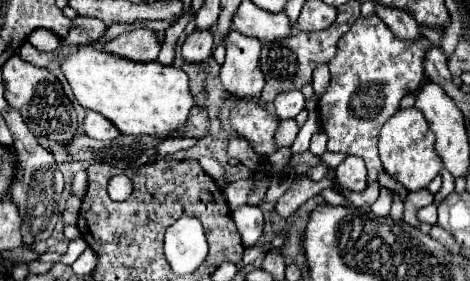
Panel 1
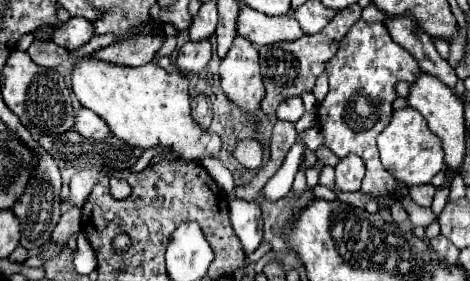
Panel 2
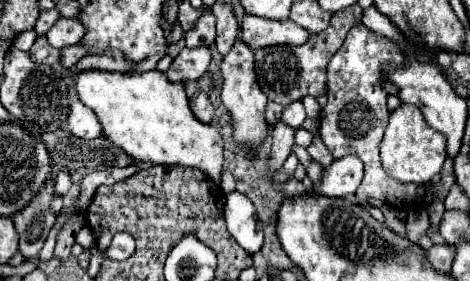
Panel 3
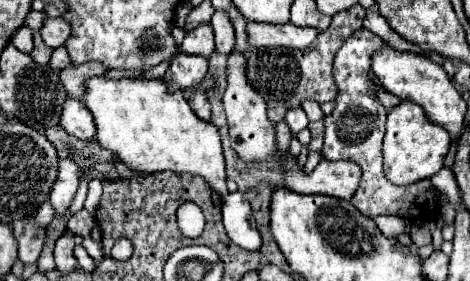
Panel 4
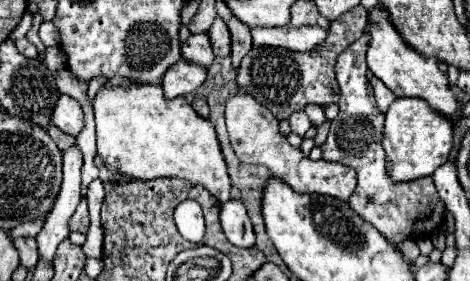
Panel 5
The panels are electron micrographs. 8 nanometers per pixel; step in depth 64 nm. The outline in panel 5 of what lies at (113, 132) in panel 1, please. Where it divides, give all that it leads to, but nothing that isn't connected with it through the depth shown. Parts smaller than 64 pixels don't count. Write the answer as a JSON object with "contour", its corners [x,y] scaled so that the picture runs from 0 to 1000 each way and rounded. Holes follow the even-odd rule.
{"contour":[[[128,342],[123,349],[106,427],[111,427],[111,441],[119,456],[128,456],[132,470],[140,470],[149,484],[162,484],[174,463],[174,448],[179,448],[174,384],[170,384],[166,356],[157,356],[149,342]]]}

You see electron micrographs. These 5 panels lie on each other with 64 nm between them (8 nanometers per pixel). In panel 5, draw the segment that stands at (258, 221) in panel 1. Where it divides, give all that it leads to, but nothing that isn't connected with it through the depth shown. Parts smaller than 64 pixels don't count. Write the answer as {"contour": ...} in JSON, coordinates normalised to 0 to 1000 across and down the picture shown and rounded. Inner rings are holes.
{"contour":[[[485,712],[468,747],[468,797],[481,811],[481,847],[502,875],[540,875],[536,790],[511,712]]]}

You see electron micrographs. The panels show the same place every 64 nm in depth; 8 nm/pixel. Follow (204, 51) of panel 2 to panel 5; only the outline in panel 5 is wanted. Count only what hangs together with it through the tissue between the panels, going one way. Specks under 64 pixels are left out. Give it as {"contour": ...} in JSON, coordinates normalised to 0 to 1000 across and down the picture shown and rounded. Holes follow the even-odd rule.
{"contour":[[[383,214],[349,263],[345,320],[357,356],[370,356],[379,342],[413,335],[434,299],[434,285],[438,285],[438,249],[430,235]]]}

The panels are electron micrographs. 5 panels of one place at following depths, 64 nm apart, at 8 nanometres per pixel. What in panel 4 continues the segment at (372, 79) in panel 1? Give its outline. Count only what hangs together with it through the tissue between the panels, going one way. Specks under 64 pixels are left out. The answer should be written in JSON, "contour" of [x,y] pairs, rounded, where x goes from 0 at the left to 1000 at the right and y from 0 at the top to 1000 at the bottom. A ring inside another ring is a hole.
{"contour":[[[762,107],[732,149],[732,171],[711,206],[711,285],[719,306],[719,349],[711,399],[689,420],[689,527],[694,569],[749,569],[770,598],[766,669],[749,698],[749,733],[779,776],[800,783],[804,769],[847,769],[872,783],[872,769],[928,769],[932,712],[928,669],[915,641],[889,641],[868,662],[843,662],[821,641],[813,605],[813,491],[821,448],[821,384],[809,377],[796,327],[796,292],[783,278],[787,199],[813,164],[813,135],[787,107]]]}

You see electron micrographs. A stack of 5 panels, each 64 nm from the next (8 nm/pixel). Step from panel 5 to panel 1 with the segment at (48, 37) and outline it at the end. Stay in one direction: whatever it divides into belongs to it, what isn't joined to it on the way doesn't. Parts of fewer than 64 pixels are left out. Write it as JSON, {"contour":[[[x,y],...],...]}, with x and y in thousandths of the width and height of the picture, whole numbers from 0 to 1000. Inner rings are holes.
{"contour":[[[162,57],[153,71],[153,100],[145,114],[145,128],[136,142],[128,142],[128,157],[149,157],[149,164],[179,164],[191,149],[204,149],[221,128],[226,85],[213,71],[196,71],[183,57]]]}

